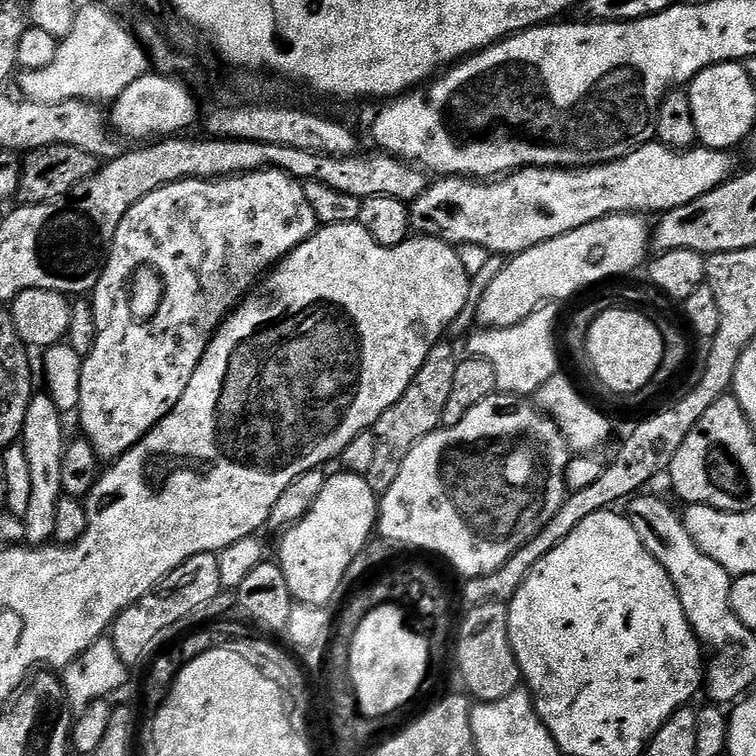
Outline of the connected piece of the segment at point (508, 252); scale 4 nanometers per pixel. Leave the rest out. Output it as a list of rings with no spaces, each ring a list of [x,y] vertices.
[[[645,142],[639,148],[633,148],[631,152],[627,152],[626,155],[621,156],[619,160],[609,160],[606,164],[594,164],[591,168],[520,168],[517,172],[510,172],[499,178],[489,179],[487,182],[467,176],[446,176],[429,183],[428,187],[424,189],[424,193],[416,200],[411,201],[410,228],[413,233],[421,236],[434,236],[437,240],[444,240],[447,244],[453,246],[473,244],[474,246],[482,246],[490,254],[496,255],[497,252],[498,255],[504,256],[503,258],[511,258],[517,256],[520,252],[525,252],[534,246],[538,246],[542,242],[550,242],[562,234],[570,234],[570,230],[578,230],[578,226],[586,226],[590,222],[600,220],[604,216],[649,214],[648,212],[663,214],[674,210],[678,206],[686,206],[686,202],[694,202],[694,198],[698,198],[702,194],[714,190],[719,184],[724,184],[737,175],[736,154],[735,151],[723,148],[693,146],[687,150],[677,150],[668,148],[659,142]]]

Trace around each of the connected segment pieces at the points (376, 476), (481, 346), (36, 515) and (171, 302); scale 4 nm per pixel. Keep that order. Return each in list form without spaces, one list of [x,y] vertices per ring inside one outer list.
[[[448,342],[434,345],[426,362],[422,362],[422,370],[414,374],[414,382],[406,386],[406,394],[378,418],[378,422],[370,431],[375,434],[374,459],[366,477],[370,490],[382,494],[394,486],[398,473],[402,470],[402,462],[406,462],[406,454],[422,438],[435,432],[442,425],[442,410],[446,410],[446,401],[450,399],[450,390],[454,387],[454,370],[458,363],[458,355]]]
[[[555,303],[541,304],[525,320],[509,328],[484,328],[476,330],[468,340],[468,356],[490,362],[494,366],[496,386],[501,393],[531,397],[540,387],[557,375],[556,368],[556,308]]]
[[[47,394],[33,395],[30,407],[26,410],[26,422],[22,426],[19,443],[24,446],[26,462],[30,466],[30,502],[26,506],[24,538],[29,545],[44,546],[56,535],[55,515],[58,502],[64,495],[62,490],[62,454],[66,443],[64,420],[60,408]]]
[[[266,168],[263,172],[245,172],[242,176],[221,176],[215,180],[179,180],[146,194],[142,202],[134,202],[134,206],[130,206],[106,253],[102,274],[90,293],[96,341],[94,350],[90,350],[90,354],[83,357],[80,365],[82,378],[78,415],[80,415],[80,428],[84,431],[81,433],[83,439],[88,440],[90,446],[94,446],[101,461],[114,462],[122,454],[126,454],[126,450],[133,448],[159,420],[166,418],[166,414],[170,414],[170,410],[178,406],[178,398],[186,394],[186,386],[190,386],[190,378],[194,378],[194,370],[198,370],[213,336],[220,329],[220,325],[228,319],[232,309],[256,287],[265,273],[275,268],[302,242],[306,242],[306,238],[313,236],[317,227],[318,221],[314,210],[310,210],[310,202],[306,202],[303,183],[276,168]]]

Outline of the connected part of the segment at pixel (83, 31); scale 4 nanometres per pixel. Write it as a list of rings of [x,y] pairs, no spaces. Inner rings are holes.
[[[103,3],[79,5],[76,8],[76,17],[70,26],[70,34],[66,34],[56,45],[54,58],[46,66],[38,70],[24,70],[20,76],[21,97],[34,102],[66,102],[67,100],[86,100],[89,102],[111,102],[130,86],[130,82],[138,82],[138,78],[146,75],[150,68],[147,51],[136,39],[133,29],[127,28],[119,20],[117,13],[111,8],[104,7]]]

